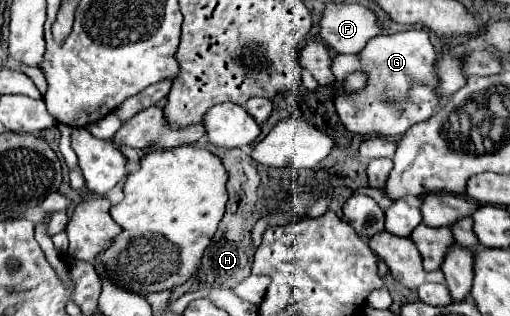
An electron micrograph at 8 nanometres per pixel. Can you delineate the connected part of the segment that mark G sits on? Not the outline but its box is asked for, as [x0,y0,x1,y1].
[333,28,441,138]

